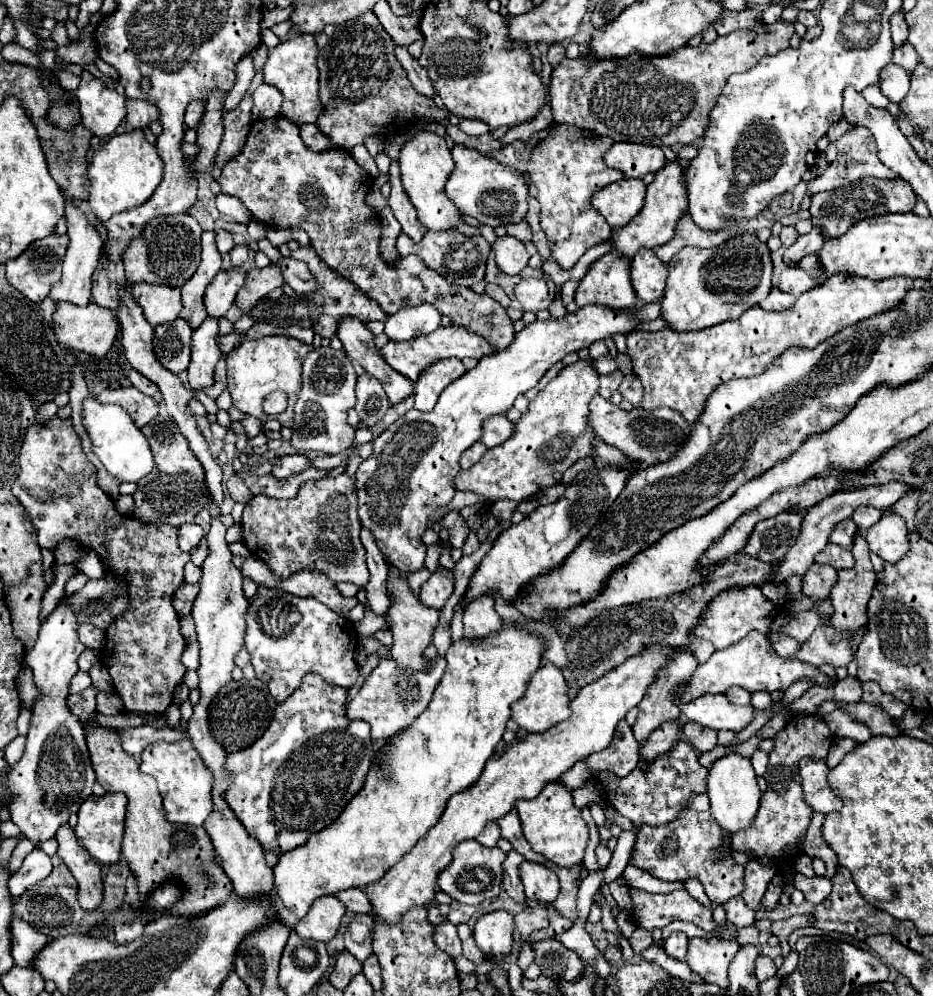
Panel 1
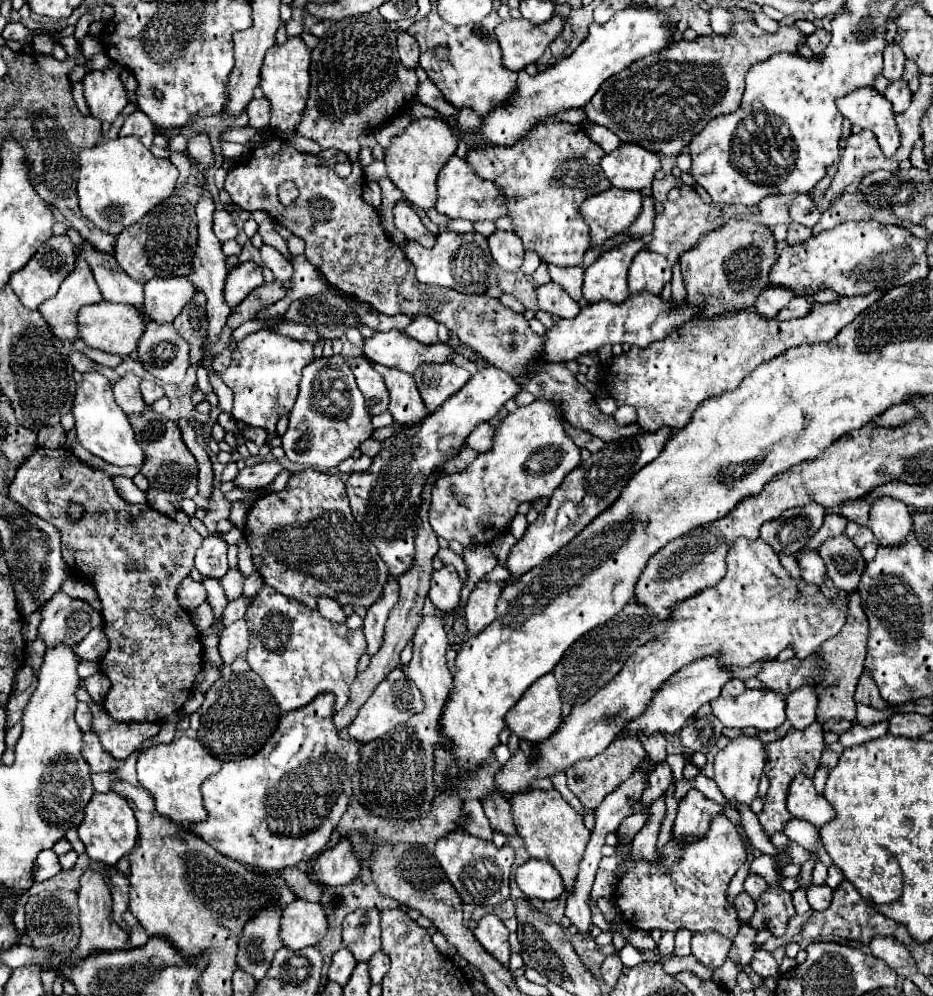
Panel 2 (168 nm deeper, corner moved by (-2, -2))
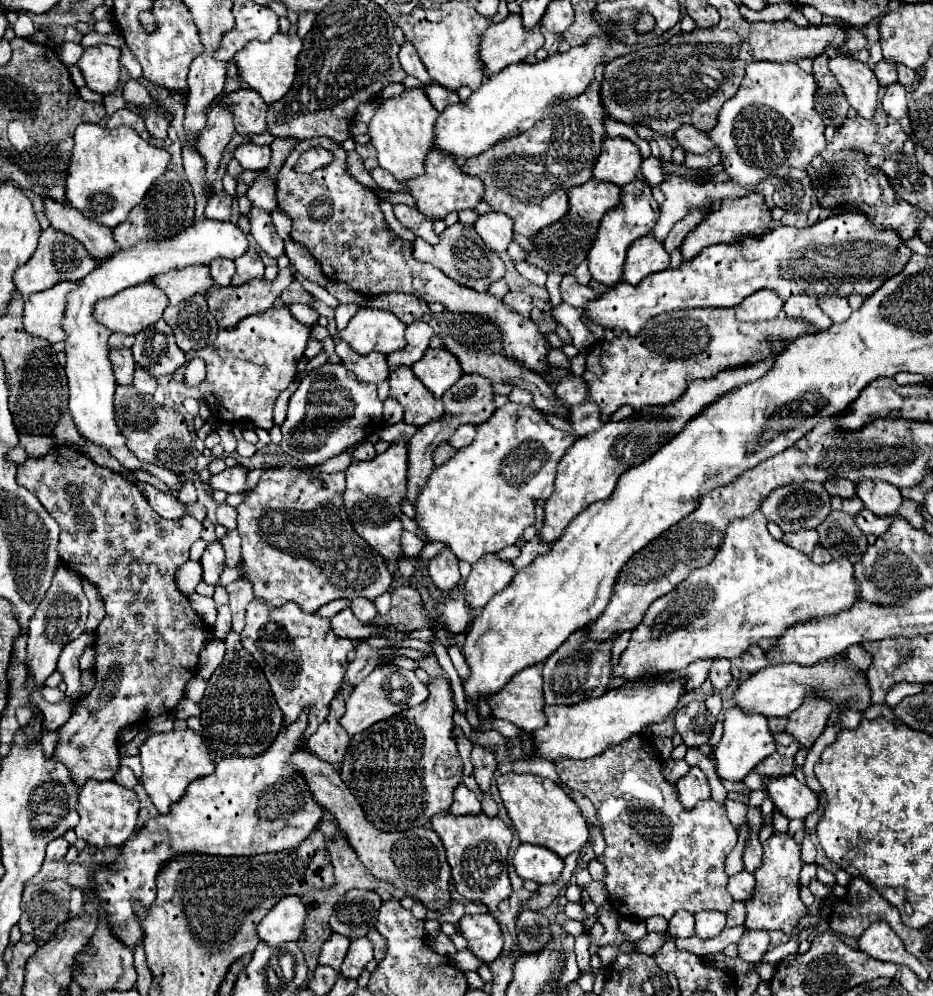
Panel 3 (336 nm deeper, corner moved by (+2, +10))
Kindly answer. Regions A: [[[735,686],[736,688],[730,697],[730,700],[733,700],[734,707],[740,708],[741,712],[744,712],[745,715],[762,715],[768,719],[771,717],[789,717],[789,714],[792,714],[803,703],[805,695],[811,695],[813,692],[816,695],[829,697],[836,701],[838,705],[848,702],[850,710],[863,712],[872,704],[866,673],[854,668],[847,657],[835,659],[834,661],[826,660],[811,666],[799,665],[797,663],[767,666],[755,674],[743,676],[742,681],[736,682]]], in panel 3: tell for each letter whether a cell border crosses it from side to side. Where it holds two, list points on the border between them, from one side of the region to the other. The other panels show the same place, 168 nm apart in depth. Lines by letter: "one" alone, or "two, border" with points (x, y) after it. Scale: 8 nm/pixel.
A: one

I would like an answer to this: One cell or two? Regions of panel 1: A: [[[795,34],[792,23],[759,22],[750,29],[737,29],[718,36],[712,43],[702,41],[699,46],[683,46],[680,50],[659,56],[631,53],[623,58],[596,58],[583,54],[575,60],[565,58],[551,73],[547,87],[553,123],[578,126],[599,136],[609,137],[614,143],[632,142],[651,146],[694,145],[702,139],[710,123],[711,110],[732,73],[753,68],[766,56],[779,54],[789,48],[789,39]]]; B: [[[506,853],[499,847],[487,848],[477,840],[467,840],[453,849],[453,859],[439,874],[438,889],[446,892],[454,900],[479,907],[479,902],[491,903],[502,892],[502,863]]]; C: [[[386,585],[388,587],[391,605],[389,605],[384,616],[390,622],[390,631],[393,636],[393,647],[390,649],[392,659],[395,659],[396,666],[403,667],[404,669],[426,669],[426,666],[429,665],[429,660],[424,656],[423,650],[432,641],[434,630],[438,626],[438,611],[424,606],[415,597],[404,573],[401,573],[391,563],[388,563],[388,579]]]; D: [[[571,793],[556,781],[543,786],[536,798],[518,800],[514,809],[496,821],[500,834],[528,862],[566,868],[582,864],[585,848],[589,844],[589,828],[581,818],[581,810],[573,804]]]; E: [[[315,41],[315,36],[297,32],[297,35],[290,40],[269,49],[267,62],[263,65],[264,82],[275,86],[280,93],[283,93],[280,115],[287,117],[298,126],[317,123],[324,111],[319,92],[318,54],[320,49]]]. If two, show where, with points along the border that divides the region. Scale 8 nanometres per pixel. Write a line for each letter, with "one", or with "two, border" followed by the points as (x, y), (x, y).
A: one
B: one
C: one
D: two, border (514, 809), (517, 812), (524, 838), (530, 847), (539, 853), (549, 864)
E: one

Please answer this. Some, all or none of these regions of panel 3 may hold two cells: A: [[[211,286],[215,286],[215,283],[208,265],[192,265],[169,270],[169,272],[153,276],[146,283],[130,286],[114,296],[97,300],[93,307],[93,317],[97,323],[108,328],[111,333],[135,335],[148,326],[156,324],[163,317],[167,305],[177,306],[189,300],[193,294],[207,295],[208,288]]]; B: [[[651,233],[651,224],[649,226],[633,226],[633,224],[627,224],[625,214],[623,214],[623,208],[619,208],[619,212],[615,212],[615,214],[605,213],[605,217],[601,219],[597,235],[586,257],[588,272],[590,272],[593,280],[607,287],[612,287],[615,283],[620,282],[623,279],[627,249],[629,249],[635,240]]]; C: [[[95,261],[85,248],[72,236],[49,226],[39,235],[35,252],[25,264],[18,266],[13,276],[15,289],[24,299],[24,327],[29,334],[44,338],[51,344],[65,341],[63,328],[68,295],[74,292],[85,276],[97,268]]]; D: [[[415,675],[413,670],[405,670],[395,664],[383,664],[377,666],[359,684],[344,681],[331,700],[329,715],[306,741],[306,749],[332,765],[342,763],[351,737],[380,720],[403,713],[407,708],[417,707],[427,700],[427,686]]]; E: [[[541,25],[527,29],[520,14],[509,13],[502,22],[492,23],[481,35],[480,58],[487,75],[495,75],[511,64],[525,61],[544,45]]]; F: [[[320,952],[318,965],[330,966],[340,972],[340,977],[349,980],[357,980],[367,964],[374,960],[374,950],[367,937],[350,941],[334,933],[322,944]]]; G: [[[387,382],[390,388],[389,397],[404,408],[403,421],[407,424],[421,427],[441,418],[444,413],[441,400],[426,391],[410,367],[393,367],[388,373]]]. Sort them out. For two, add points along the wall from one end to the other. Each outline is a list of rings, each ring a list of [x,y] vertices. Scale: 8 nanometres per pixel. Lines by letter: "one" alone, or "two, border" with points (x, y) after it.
A: two, border (148, 281), (165, 295), (168, 304)
B: one
C: two, border (80, 281), (63, 279), (42, 291), (32, 293), (24, 299)
D: two, border (356, 685), (345, 701), (345, 711), (339, 719), (339, 724), (350, 737)
E: one
F: two, border (351, 941), (340, 965), (340, 971)
G: one

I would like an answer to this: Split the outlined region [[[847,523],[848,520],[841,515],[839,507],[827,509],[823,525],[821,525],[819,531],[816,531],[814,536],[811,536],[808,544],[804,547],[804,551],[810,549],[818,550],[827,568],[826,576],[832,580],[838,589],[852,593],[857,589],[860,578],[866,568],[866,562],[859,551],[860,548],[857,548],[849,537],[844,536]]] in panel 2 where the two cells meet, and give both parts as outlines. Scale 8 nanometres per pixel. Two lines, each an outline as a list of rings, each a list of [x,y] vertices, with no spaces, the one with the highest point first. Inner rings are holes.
[[[839,507],[827,509],[827,515],[824,518],[823,525],[816,531],[814,536],[811,536],[808,544],[805,545],[804,551],[814,549],[818,550],[825,540],[834,538],[844,534],[848,520],[842,516]]]
[[[844,534],[825,540],[818,549],[827,568],[826,576],[842,591],[856,591],[866,568],[866,562],[859,549]]]

